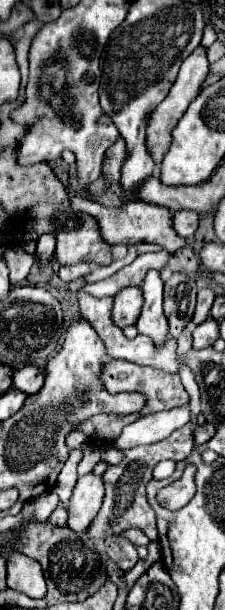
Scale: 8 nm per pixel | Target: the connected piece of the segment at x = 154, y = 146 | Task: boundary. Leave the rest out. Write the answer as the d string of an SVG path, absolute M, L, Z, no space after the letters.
M197 47L181 65L181 71L177 75L177 81L173 83L169 95L165 97L165 103L159 103L157 105L157 111L153 111L149 115L149 121L147 121L147 137L145 137L145 145L147 145L147 151L149 155L153 157L155 163L161 163L165 153L169 151L169 145L171 145L171 131L175 129L175 125L179 123L179 119L183 117L185 109L189 107L189 103L197 97L199 93L199 87L201 83L205 81L207 77L207 71L209 71L209 61L205 57L205 47Z

